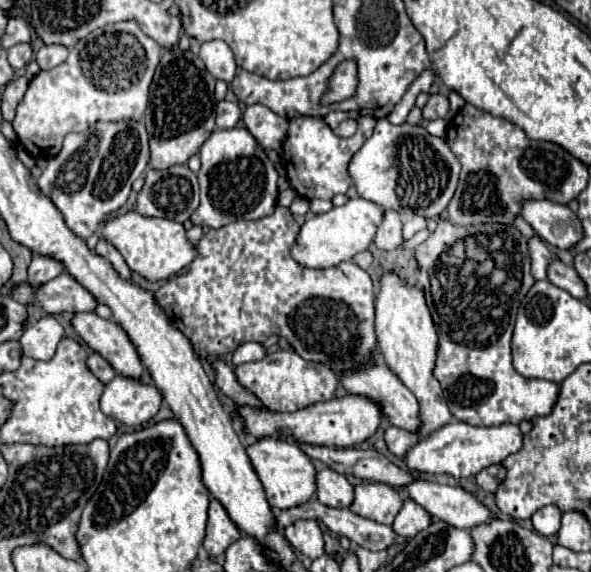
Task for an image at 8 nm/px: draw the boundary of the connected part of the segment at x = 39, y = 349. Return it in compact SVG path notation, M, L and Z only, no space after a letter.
M45 316L37 324L27 326L19 342L25 356L37 360L49 360L51 356L55 356L61 338L63 338L63 326L53 316Z

